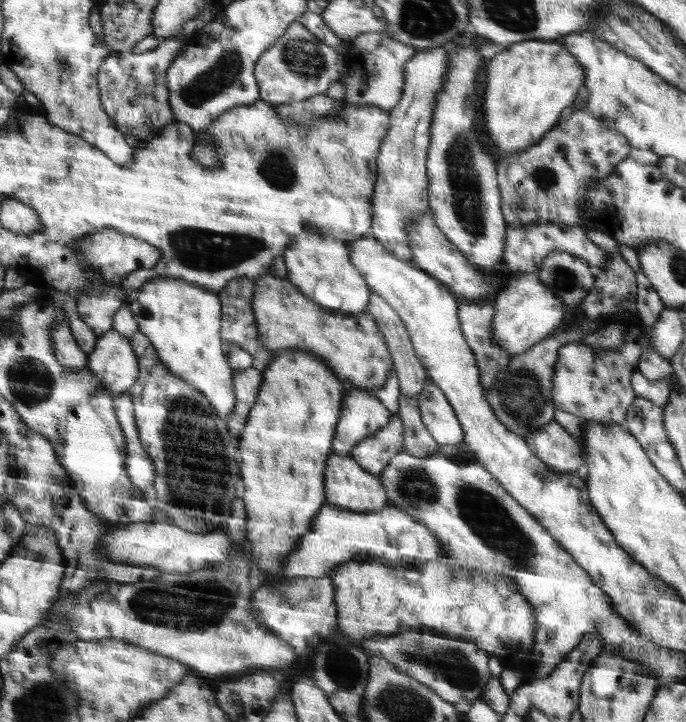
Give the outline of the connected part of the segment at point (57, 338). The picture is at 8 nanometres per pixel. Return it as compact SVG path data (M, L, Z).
M60 321L52 331L52 342L58 360L69 370L89 367L90 355L83 350L69 321Z

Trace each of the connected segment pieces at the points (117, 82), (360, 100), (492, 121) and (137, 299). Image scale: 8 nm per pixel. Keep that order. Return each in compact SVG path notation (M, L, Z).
M164 38L156 46L156 50L142 54L132 52L110 55L104 61L99 78L103 102L112 120L118 124L120 132L151 142L170 126L175 116L171 110L167 72L184 47L184 39Z
M378 32L360 34L351 41L345 57L348 71L341 80L346 86L346 101L349 105L368 105L392 111L402 99L404 65L410 61L415 50L404 42L384 37Z
M528 40L504 49L488 60L486 90L482 103L482 120L486 138L492 142L492 148L501 156L518 154L540 141L560 118L562 110L570 106L576 98L576 92L584 84L584 68L564 44L556 40Z
M158 277L128 295L128 304L136 313L138 321L140 321L140 330L154 342L163 364L174 375L180 375L185 382L194 385L212 404L218 417L226 421L235 412L237 396L235 395L234 370L229 365L226 354L223 352L223 341L219 336L222 330L223 313L222 301L218 294L182 279Z

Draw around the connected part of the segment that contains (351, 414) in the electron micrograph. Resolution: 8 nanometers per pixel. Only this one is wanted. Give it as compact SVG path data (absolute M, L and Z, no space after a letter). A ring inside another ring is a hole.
M348 387L334 432L334 452L348 455L360 442L388 426L390 412L374 393Z

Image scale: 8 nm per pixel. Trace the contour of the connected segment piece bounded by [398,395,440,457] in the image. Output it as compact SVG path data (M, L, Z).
M400 395L398 403L400 403L399 417L404 424L404 450L417 457L439 453L440 444L423 425L417 398Z

